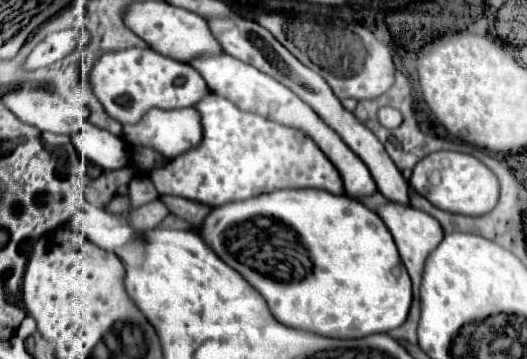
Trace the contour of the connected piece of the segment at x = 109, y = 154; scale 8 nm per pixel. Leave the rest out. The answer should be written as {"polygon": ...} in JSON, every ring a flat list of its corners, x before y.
{"polygon":[[87,123,77,135,73,135,73,145,85,159,103,169,121,169,129,161,125,141,91,123]]}

